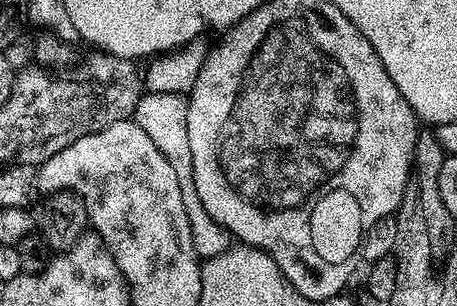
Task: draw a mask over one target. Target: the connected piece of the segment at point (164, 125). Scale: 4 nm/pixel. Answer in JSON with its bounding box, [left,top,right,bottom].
[134,92,234,261]

